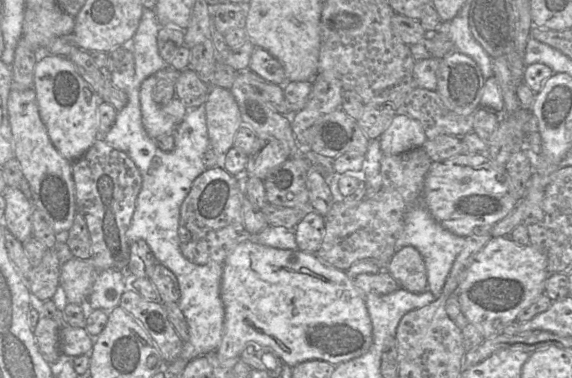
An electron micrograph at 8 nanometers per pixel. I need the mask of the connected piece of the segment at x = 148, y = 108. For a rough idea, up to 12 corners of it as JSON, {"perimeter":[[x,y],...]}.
{"perimeter":[[167,66],[147,77],[139,96],[142,123],[152,139],[173,134],[178,124],[152,95],[158,81],[175,83]]}

